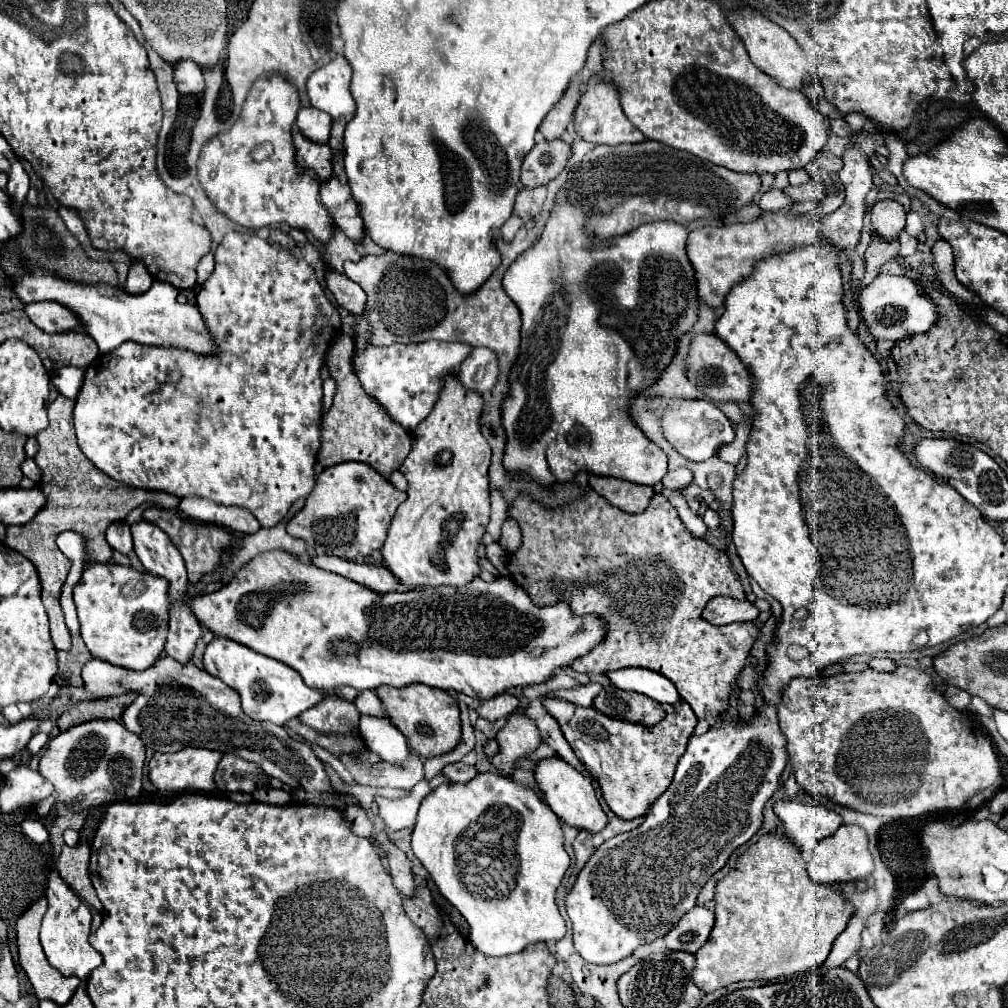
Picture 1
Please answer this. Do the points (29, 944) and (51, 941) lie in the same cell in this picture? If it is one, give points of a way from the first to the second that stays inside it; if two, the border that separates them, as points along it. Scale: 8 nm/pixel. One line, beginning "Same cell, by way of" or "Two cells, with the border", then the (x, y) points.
Two cells, with the border (44, 914), (39, 931), (39, 939), (48, 962), (62, 976), (77, 976), (82, 982)

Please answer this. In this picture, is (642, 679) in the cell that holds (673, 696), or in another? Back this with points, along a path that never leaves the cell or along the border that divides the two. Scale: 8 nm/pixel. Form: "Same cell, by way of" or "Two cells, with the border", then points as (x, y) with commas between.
Same cell, by way of (651, 688)

